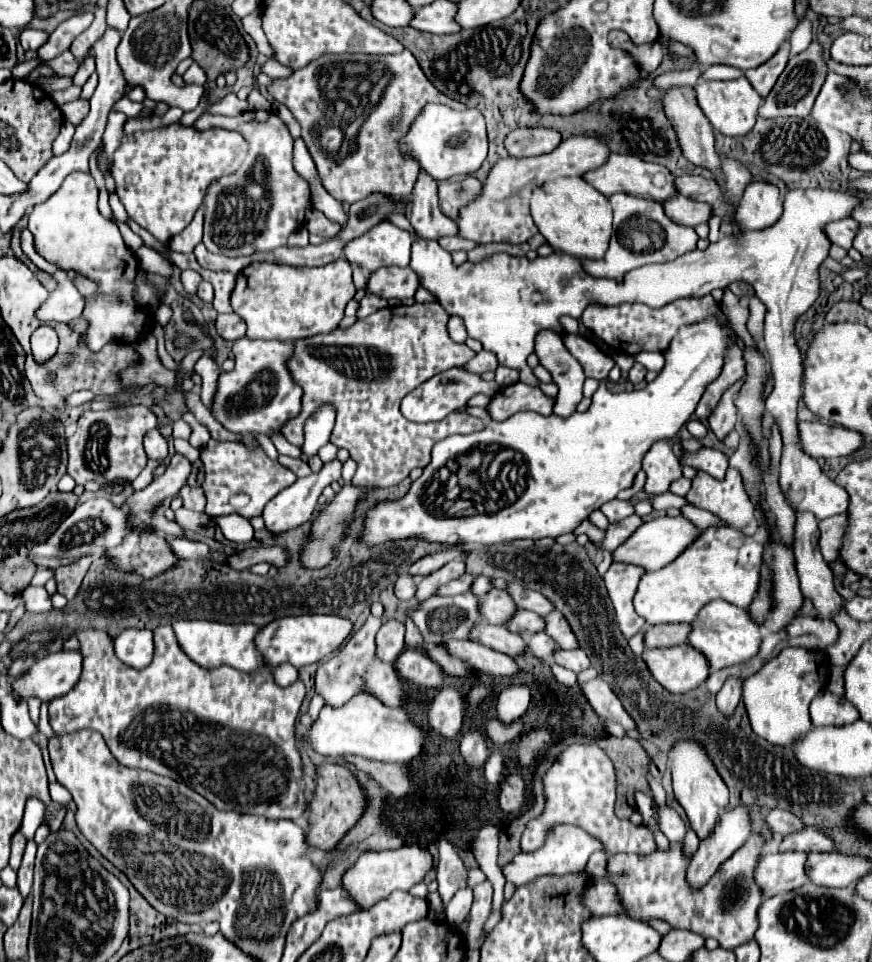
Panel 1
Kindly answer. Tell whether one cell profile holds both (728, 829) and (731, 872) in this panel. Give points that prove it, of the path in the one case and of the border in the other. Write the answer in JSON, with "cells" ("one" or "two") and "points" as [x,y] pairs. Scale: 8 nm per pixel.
{"cells":"two","points":[[707,885],[707,882],[722,868],[722,865],[731,856],[734,856],[735,852],[739,851],[739,848],[743,847],[743,844],[752,834]]}

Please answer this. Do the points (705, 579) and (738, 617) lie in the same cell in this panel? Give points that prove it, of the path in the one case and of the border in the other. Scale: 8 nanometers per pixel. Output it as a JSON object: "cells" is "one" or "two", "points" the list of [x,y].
{"cells":"two","points":[[689,623],[695,620],[696,613],[699,613],[699,610],[705,604],[713,600],[721,599],[734,604],[736,607],[748,609]]}

